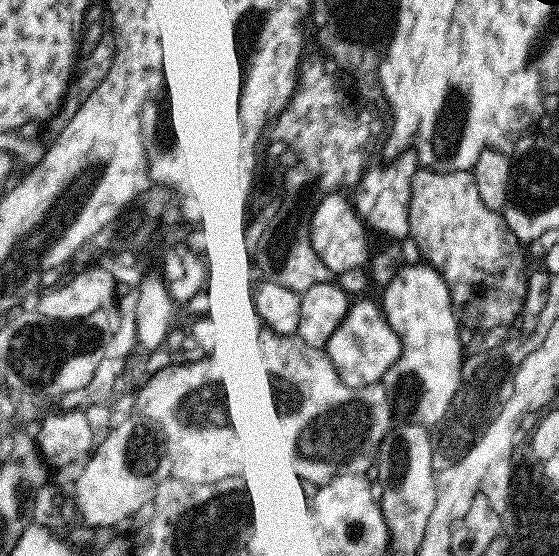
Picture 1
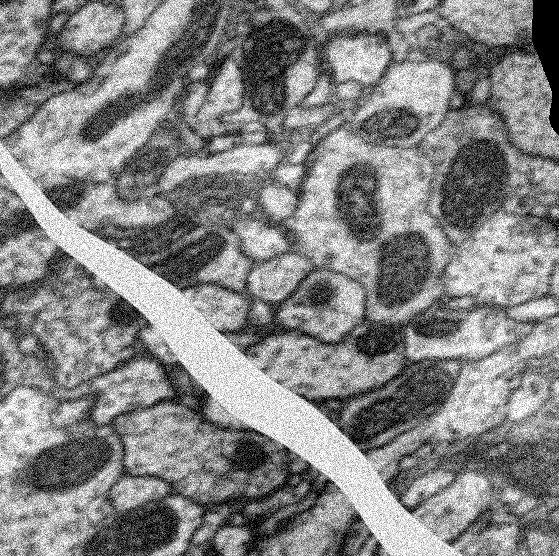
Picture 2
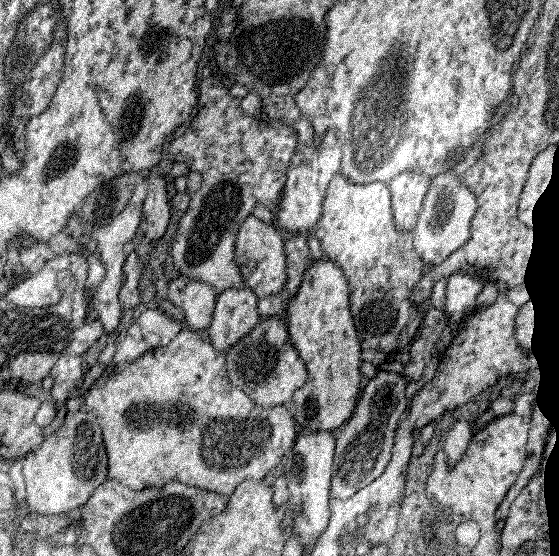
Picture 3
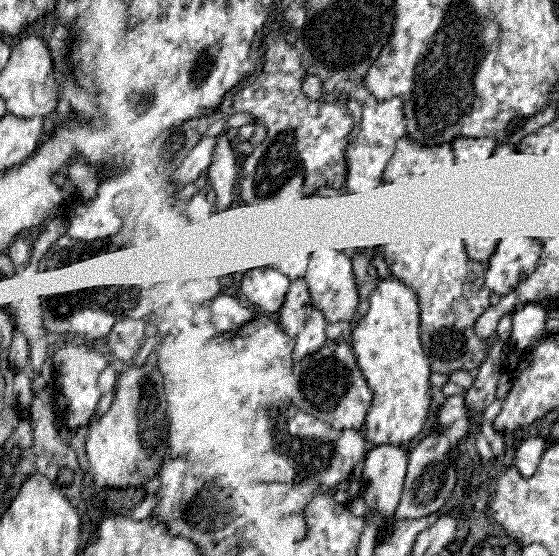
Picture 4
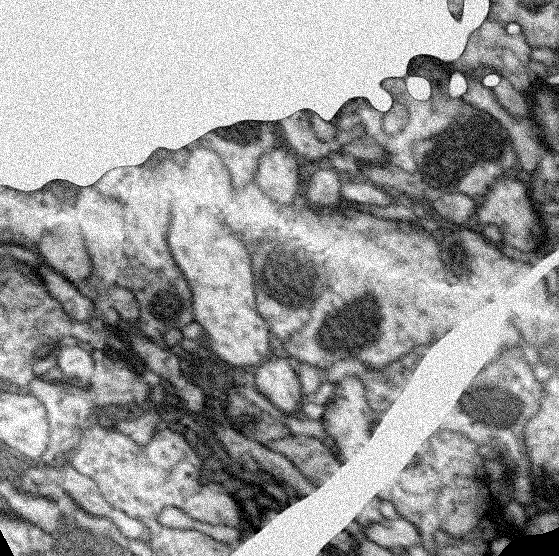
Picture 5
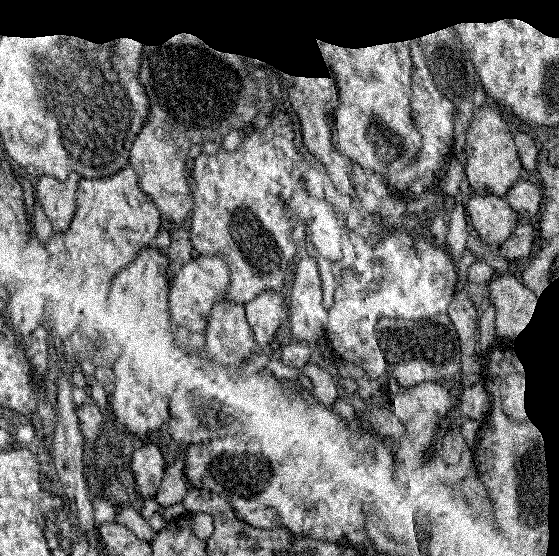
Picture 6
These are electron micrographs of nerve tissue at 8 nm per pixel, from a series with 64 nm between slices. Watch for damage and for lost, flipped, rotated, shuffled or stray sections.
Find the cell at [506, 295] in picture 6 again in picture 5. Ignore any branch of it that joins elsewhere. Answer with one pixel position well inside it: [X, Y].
[506, 47]

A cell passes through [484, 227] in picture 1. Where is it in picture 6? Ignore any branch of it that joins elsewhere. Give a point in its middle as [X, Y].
[114, 220]

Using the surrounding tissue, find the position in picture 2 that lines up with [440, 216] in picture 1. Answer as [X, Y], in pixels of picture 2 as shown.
[170, 434]

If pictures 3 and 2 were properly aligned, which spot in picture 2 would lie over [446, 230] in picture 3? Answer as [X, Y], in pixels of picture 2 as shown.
[168, 530]

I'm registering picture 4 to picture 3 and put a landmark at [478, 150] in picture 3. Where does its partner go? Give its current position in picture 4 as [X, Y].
[540, 116]

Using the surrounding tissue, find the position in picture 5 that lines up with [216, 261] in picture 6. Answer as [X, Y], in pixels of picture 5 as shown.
[203, 155]

